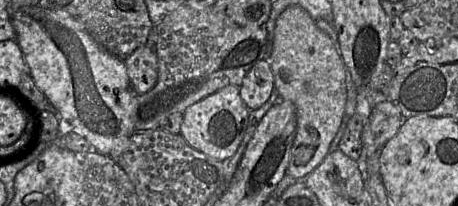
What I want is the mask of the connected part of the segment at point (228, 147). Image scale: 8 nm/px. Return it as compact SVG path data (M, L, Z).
M228 85L189 106L183 113L181 135L194 149L216 159L230 159L244 138L250 110L244 103L239 87Z

